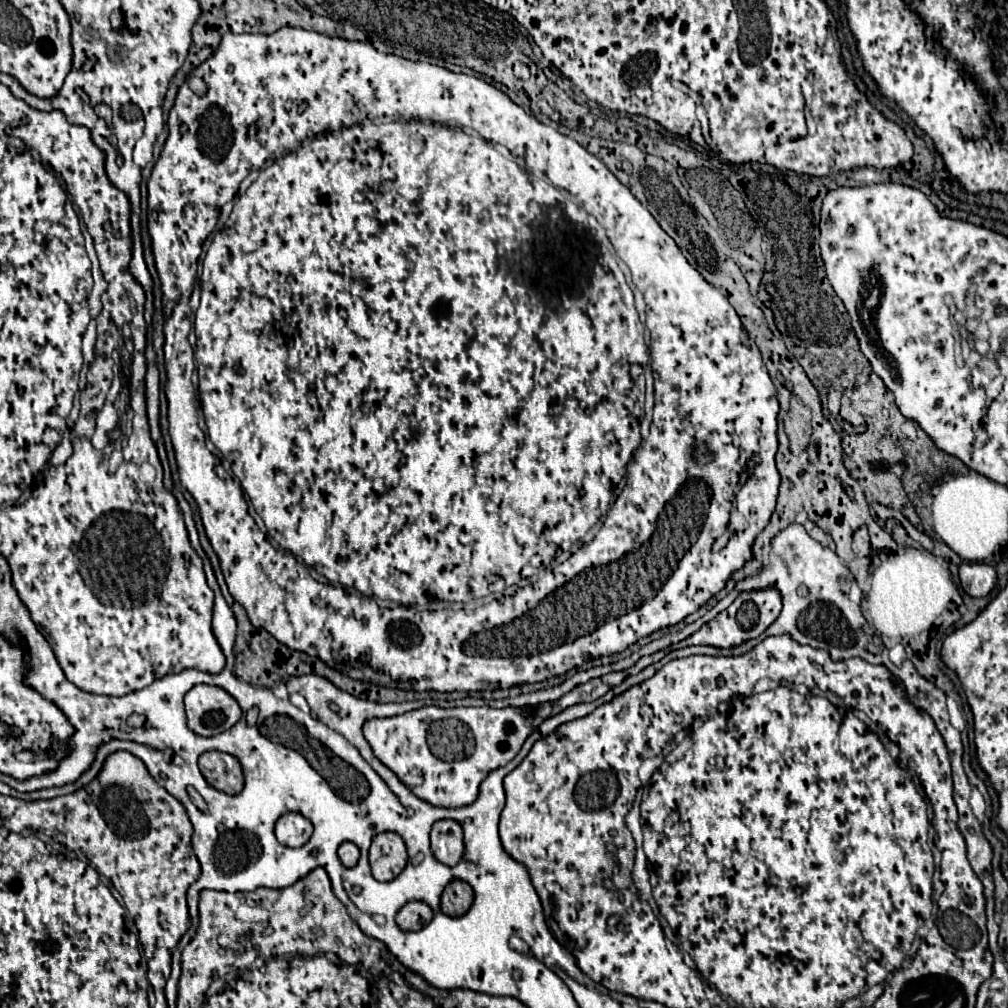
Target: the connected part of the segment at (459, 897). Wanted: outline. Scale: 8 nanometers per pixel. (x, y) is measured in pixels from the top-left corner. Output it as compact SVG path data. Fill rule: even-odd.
M452 880L442 892L442 912L448 916L462 916L472 906L474 892L464 880Z

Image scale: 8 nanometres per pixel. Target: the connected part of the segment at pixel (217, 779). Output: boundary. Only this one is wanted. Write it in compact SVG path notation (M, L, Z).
M204 752L198 760L200 772L210 786L226 794L238 794L244 786L240 762L226 752Z

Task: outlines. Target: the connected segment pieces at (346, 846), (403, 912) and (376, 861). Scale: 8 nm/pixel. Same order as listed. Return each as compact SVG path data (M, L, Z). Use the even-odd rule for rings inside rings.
M344 842L340 848L338 848L338 856L340 856L340 862L346 866L346 868L352 868L356 866L358 858L360 858L360 850L352 844L352 842Z
M414 900L414 902L406 902L398 914L396 914L396 924L402 930L420 930L424 928L430 920L432 920L432 908L426 902Z
M384 832L372 840L370 868L376 880L380 882L394 880L404 870L406 862L408 862L406 844L398 834Z

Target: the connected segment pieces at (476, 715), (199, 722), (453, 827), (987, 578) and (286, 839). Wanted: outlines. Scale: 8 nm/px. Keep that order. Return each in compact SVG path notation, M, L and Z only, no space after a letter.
M424 706L400 716L368 720L364 724L364 736L374 750L374 756L386 764L418 798L430 802L432 806L460 808L478 798L478 786L486 774L506 766L518 754L522 742L542 721L540 708L510 706L498 710L484 706L446 710L438 706Z
M196 684L186 696L188 728L198 736L216 736L230 730L242 716L238 702L220 686Z
M438 820L430 832L430 844L434 856L448 866L454 866L462 860L464 842L462 842L462 826L456 820Z
M962 564L958 576L962 590L974 598L986 596L996 584L996 572L988 564Z
M298 812L282 814L276 822L276 838L284 846L298 848L308 842L310 834L312 834L312 824Z

